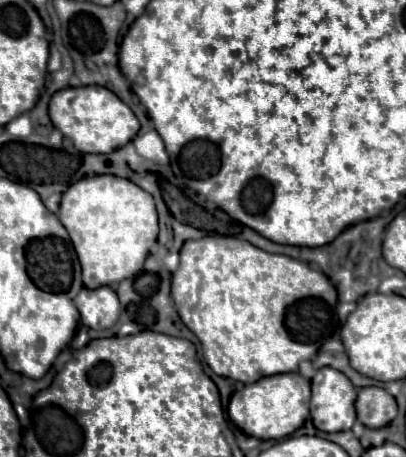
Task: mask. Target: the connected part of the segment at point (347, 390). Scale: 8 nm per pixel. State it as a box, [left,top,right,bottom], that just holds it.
[311,367,357,431]

